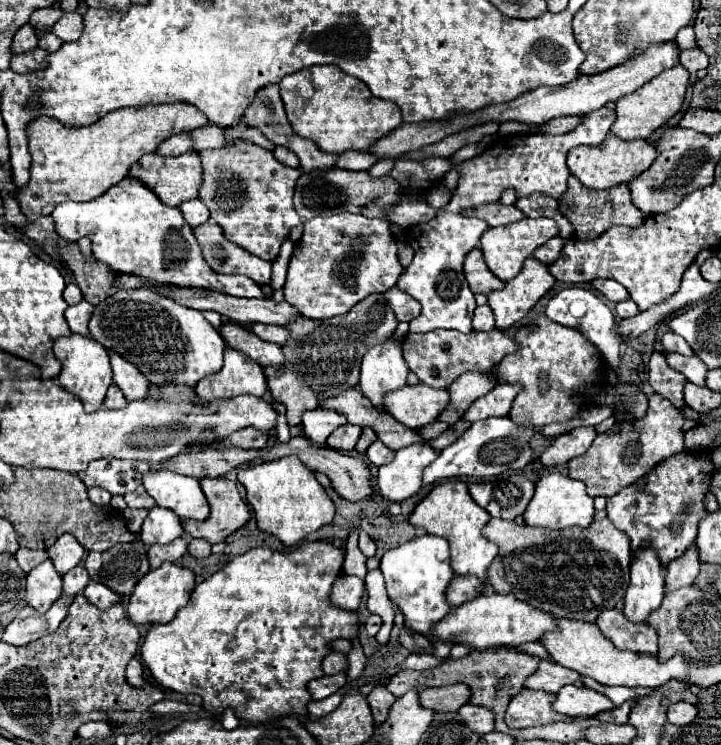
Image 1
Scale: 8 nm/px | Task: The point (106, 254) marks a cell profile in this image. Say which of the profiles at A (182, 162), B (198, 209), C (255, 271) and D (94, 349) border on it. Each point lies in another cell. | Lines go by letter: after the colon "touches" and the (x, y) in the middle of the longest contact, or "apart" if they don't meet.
A: touches (152, 190)
B: touches (184, 218)
C: touches (217, 271)
D: apart

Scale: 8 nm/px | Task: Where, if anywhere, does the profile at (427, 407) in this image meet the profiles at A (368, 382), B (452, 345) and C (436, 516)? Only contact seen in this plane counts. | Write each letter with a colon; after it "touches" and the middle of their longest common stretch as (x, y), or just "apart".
A: touches (388, 393)
B: touches (432, 387)
C: apart

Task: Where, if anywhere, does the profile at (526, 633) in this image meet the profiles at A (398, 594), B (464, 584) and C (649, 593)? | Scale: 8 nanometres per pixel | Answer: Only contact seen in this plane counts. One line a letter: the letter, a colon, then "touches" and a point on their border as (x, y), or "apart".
A: touches (438, 622)
B: touches (471, 599)
C: apart

